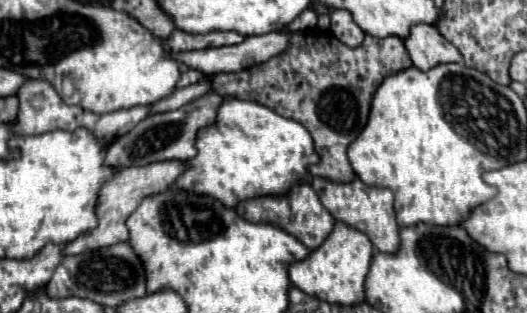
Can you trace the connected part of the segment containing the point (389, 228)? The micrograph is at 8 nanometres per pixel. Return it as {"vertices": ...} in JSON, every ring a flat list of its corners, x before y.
{"vertices":[[312,178,312,188,320,196,320,202,326,206,326,210,336,218,336,222,344,222,350,228,356,228,364,232,376,246,378,252,394,254,400,248,400,234,396,224,396,212,394,212,394,194,390,190,372,188,366,186,360,178,348,182,348,184,336,184,324,178]]}

